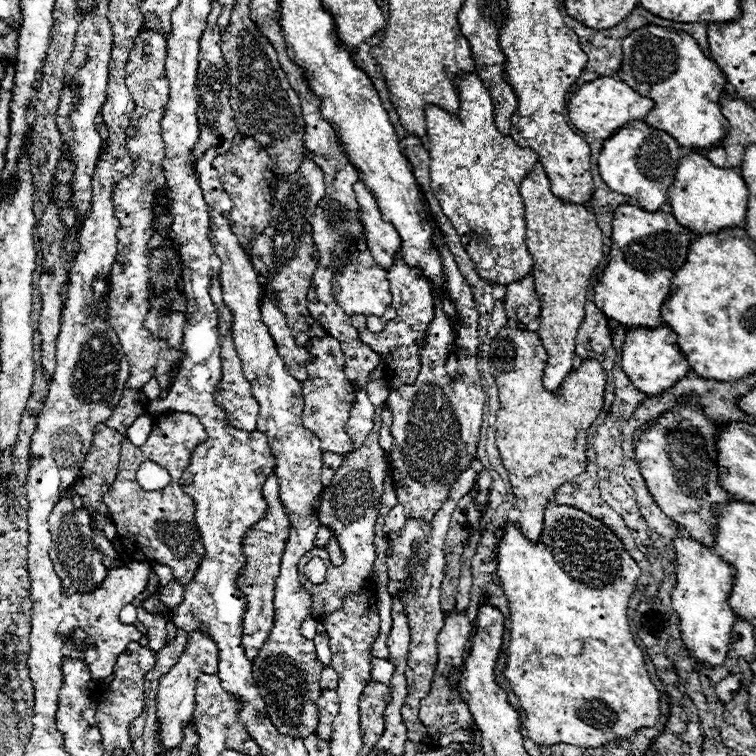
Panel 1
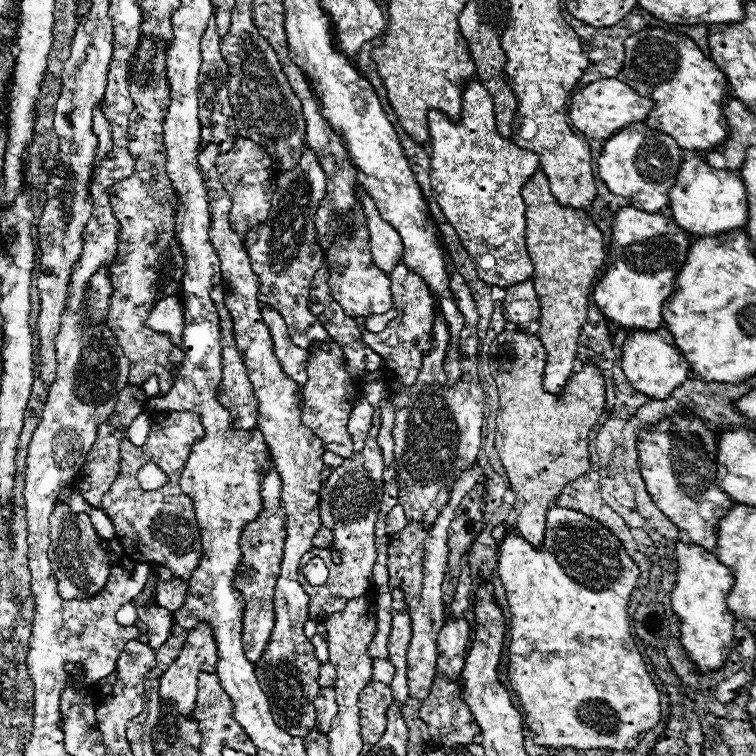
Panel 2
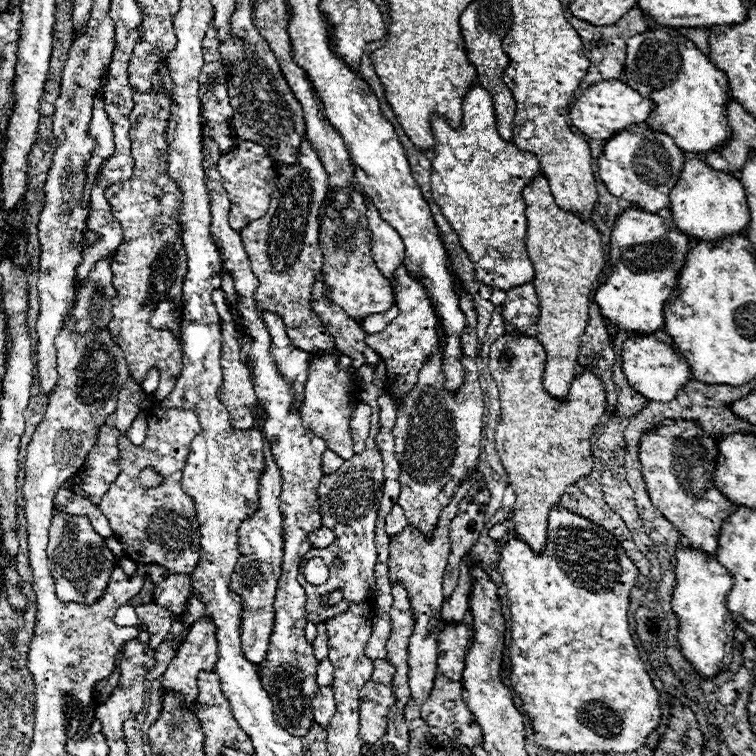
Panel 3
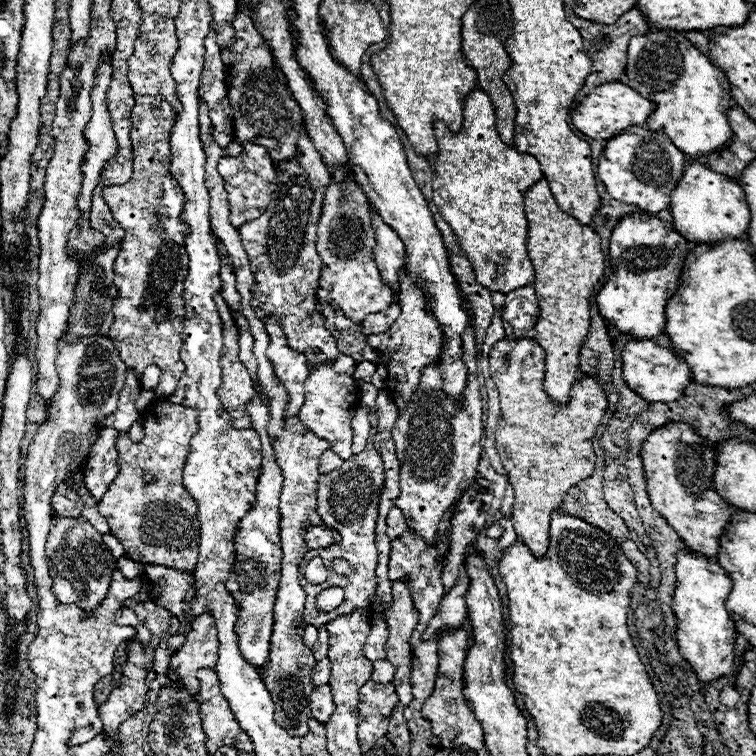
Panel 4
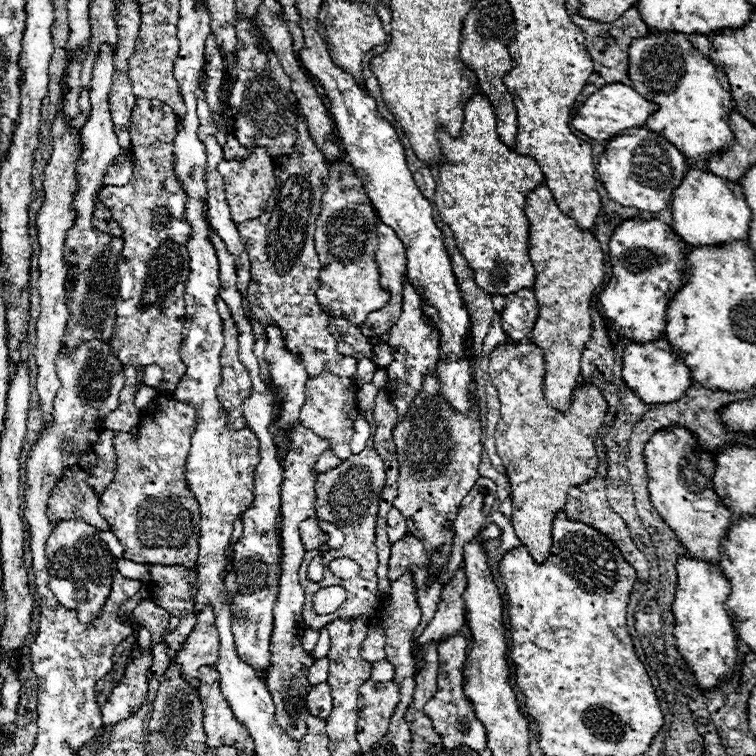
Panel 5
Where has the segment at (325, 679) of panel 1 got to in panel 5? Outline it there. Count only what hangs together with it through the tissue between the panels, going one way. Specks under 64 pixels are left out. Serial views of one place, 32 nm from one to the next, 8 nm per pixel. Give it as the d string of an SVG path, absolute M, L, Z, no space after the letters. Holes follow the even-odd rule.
M328 658L316 660L316 662L314 662L314 666L310 668L310 674L308 674L310 684L326 682L326 680L328 680L328 666L330 666L330 660L328 660Z

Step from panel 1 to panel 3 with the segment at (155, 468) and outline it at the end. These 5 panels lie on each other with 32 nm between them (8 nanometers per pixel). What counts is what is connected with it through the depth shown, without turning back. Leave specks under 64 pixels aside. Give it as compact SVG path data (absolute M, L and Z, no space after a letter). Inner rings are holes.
M146 467L140 473L140 482L144 488L156 487L162 480L162 476L151 467Z

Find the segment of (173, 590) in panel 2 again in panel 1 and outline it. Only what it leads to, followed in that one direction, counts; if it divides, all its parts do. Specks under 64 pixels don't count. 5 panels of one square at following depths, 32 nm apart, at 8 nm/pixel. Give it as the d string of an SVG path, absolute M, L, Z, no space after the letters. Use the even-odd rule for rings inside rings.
M170 582L168 586L164 586L164 588L160 588L158 590L160 592L160 598L162 598L162 602L172 610L172 608L176 608L180 602L182 602L182 596L184 596L184 586L180 584L180 582Z

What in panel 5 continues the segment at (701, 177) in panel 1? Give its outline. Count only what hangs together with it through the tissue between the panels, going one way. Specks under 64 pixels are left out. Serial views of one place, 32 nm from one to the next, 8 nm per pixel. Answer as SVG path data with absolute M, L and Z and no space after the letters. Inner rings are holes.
M688 168L680 186L672 194L672 228L690 246L716 246L730 240L746 240L750 226L750 208L740 184L716 176L704 168Z

